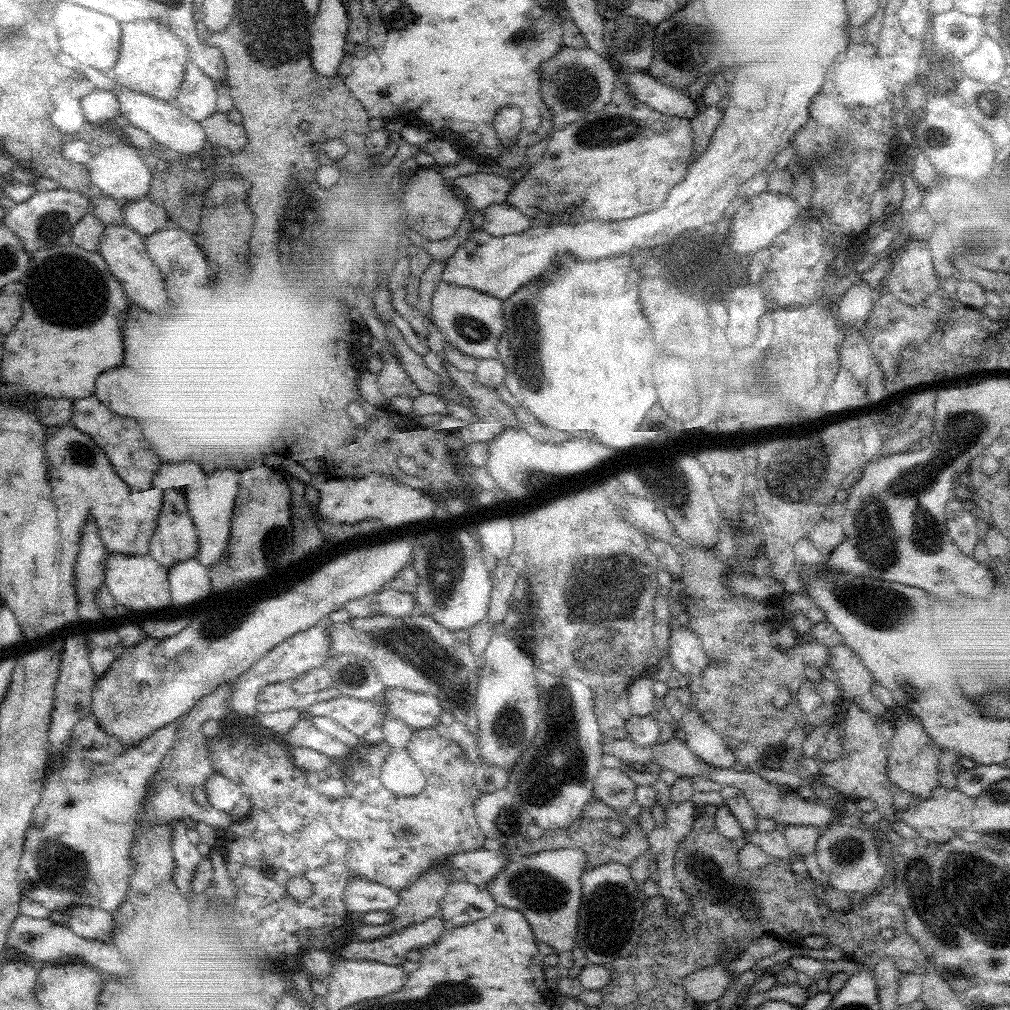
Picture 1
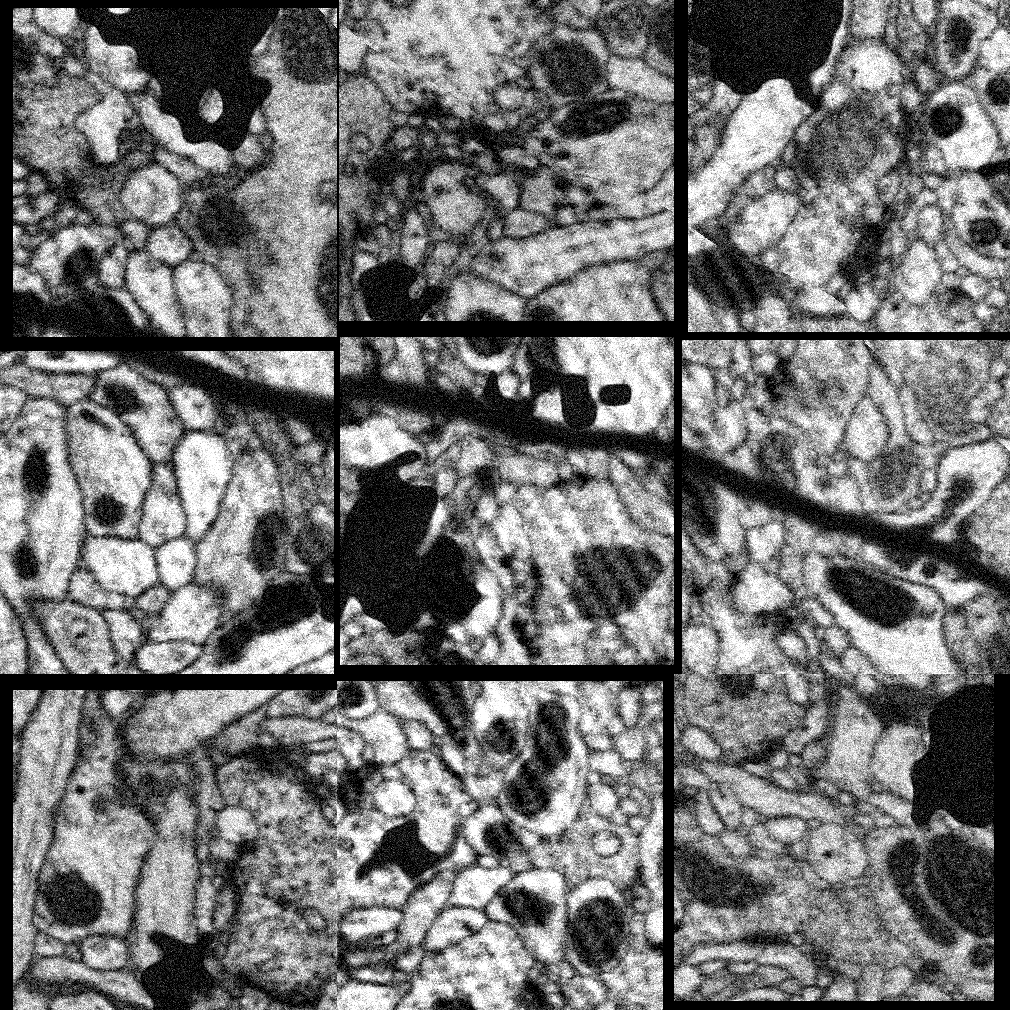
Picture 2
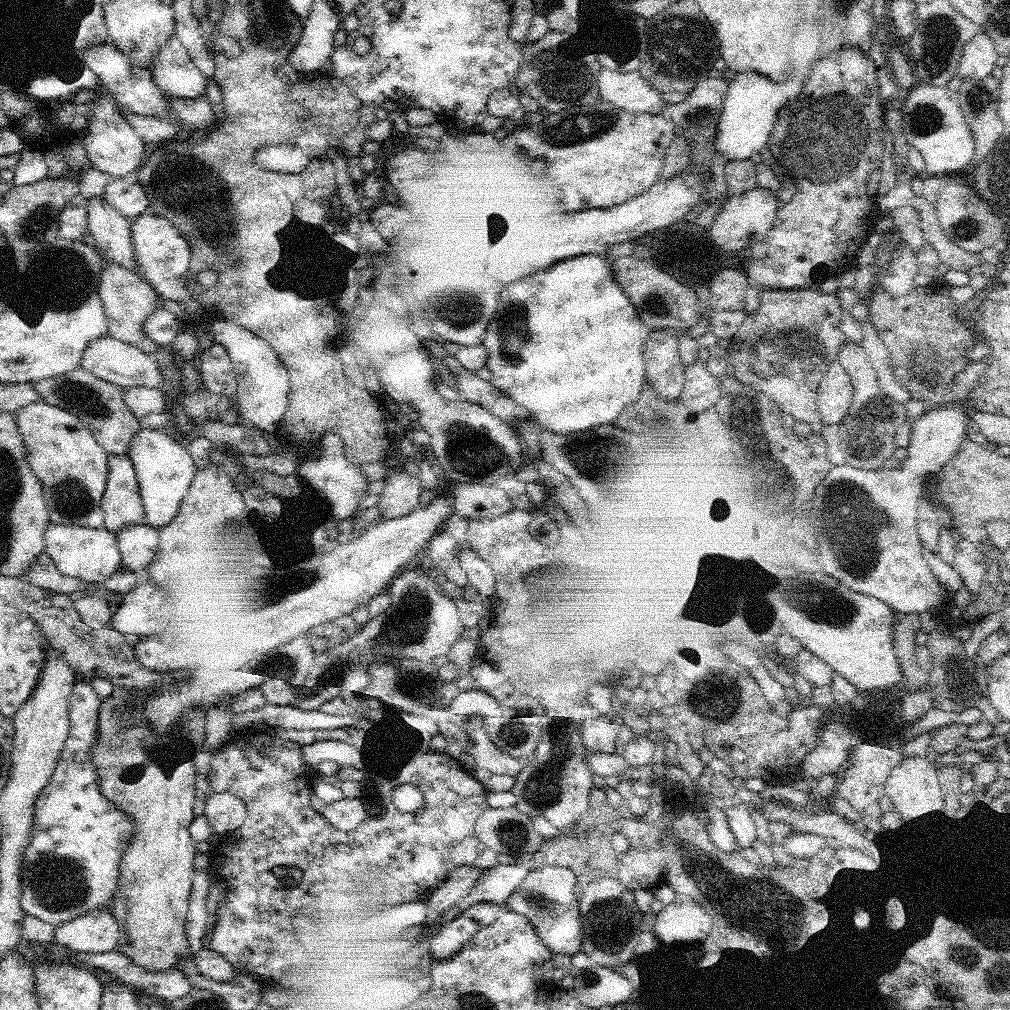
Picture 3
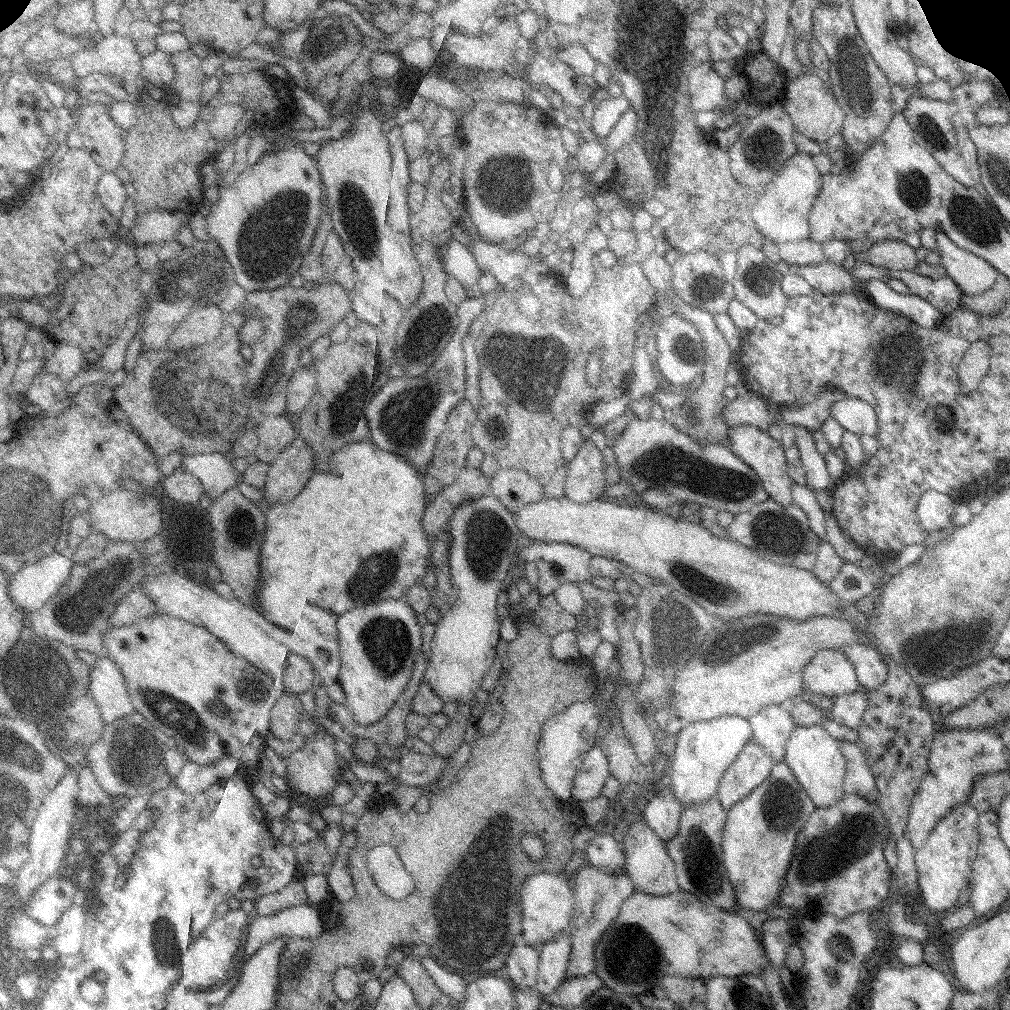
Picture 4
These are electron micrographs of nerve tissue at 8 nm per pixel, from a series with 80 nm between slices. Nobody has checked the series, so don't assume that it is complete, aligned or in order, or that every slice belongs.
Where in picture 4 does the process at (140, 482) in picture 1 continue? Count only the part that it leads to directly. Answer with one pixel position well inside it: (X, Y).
(695, 850)

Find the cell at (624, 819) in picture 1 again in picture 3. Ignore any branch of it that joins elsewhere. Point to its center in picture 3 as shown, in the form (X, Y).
(761, 912)

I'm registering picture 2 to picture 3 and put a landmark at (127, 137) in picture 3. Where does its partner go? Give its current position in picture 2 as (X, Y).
(165, 176)

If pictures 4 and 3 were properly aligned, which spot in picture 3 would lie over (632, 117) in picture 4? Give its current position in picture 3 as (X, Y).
(720, 846)

